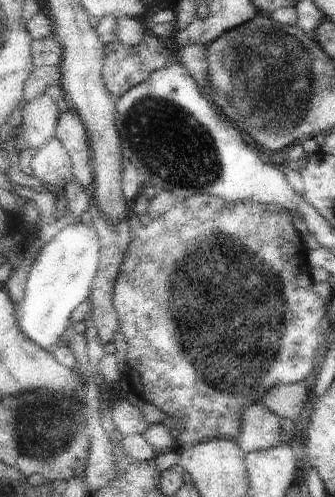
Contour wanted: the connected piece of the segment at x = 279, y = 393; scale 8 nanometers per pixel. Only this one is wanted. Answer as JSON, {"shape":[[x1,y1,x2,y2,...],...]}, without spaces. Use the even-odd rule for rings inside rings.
{"shape":[[304,382,280,384,265,392,260,402,279,417,297,421,303,407,309,403,309,390]]}

